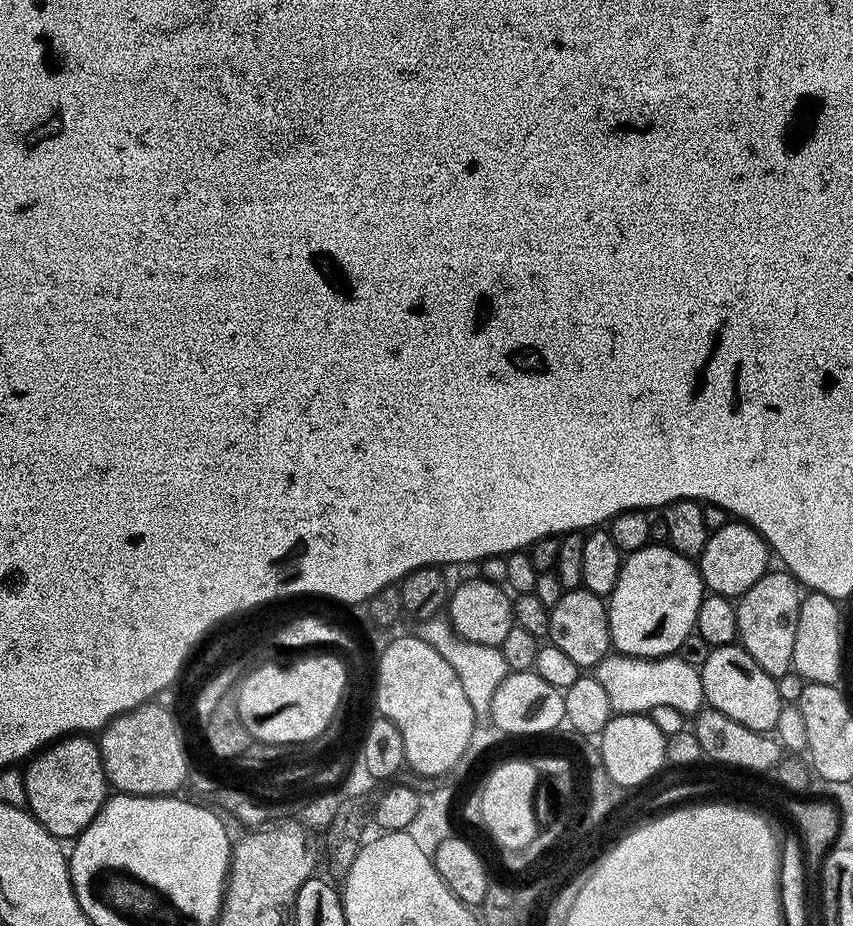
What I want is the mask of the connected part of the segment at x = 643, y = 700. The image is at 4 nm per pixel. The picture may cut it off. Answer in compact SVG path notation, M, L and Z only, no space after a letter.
M623 654L605 655L595 665L594 675L602 682L613 713L622 716L648 714L656 706L672 706L692 716L705 705L703 673L697 668L680 660L677 655L665 657L626 656Z

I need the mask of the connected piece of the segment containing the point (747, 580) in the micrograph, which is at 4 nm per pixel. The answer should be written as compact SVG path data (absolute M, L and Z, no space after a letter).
M730 522L722 526L722 530L709 535L704 552L698 558L700 579L703 580L704 587L709 593L738 598L769 571L768 556L770 560L768 543L749 524Z

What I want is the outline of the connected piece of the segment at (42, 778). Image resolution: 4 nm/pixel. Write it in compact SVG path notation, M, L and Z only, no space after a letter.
M65 738L49 747L39 758L33 759L31 764L34 771L40 772L40 776L30 780L31 787L35 789L34 800L40 803L31 805L32 815L57 838L79 836L96 817L106 799L104 763L100 760L97 741L92 738Z

